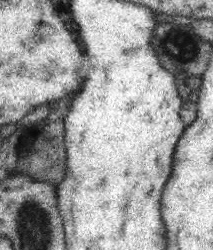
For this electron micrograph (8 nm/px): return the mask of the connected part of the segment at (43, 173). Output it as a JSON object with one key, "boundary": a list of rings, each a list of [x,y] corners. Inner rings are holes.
{"boundary":[[[64,97],[52,102],[49,106],[49,114],[46,118],[27,125],[21,137],[20,152],[16,172],[28,175],[34,180],[41,182],[52,182],[58,185],[66,175],[66,148],[65,148],[65,127],[64,118],[68,113],[68,107],[74,97]]]}

